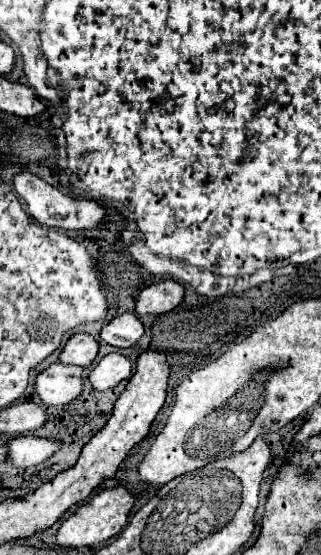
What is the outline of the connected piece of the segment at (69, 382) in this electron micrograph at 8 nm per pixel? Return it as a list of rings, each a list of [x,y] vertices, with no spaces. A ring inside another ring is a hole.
[[[55,362],[35,376],[35,394],[47,406],[67,404],[81,394],[81,374],[81,366],[67,366]]]

